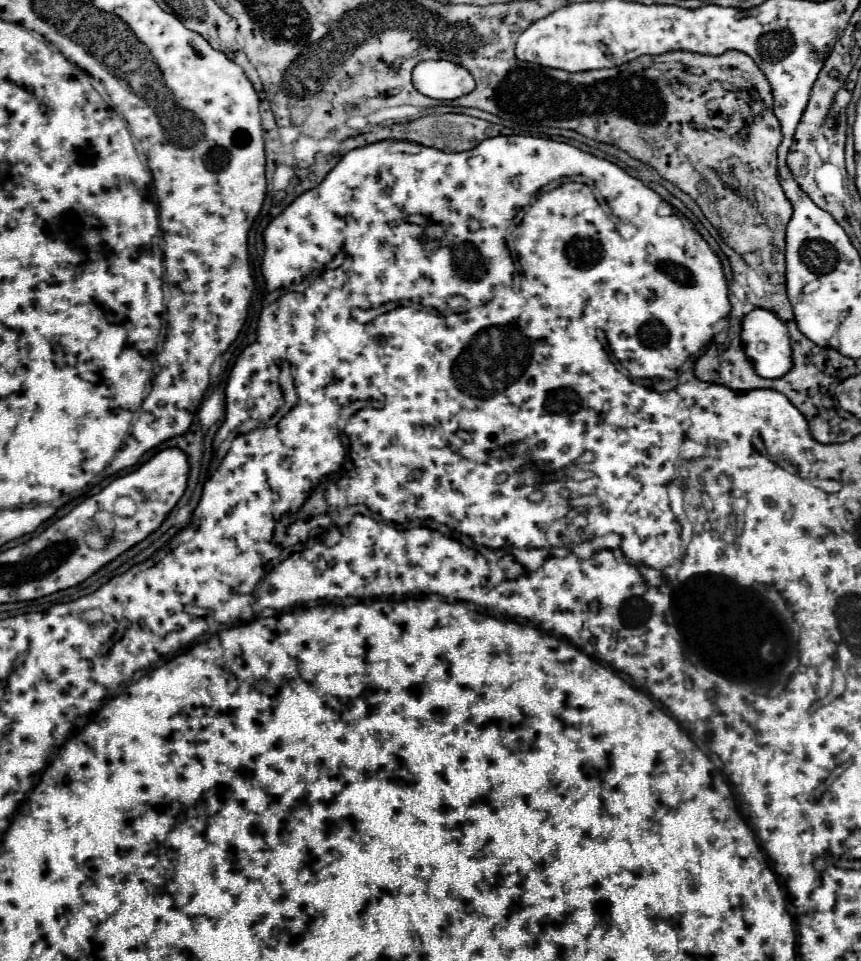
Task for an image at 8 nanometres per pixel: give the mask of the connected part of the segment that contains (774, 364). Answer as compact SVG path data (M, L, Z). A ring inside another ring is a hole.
M754 307L750 313L744 315L740 339L742 339L742 345L744 345L746 357L752 361L754 371L758 371L760 377L764 377L764 379L780 379L792 369L790 335L788 335L786 325L778 319L776 313L772 313L768 309L762 309L762 307Z

